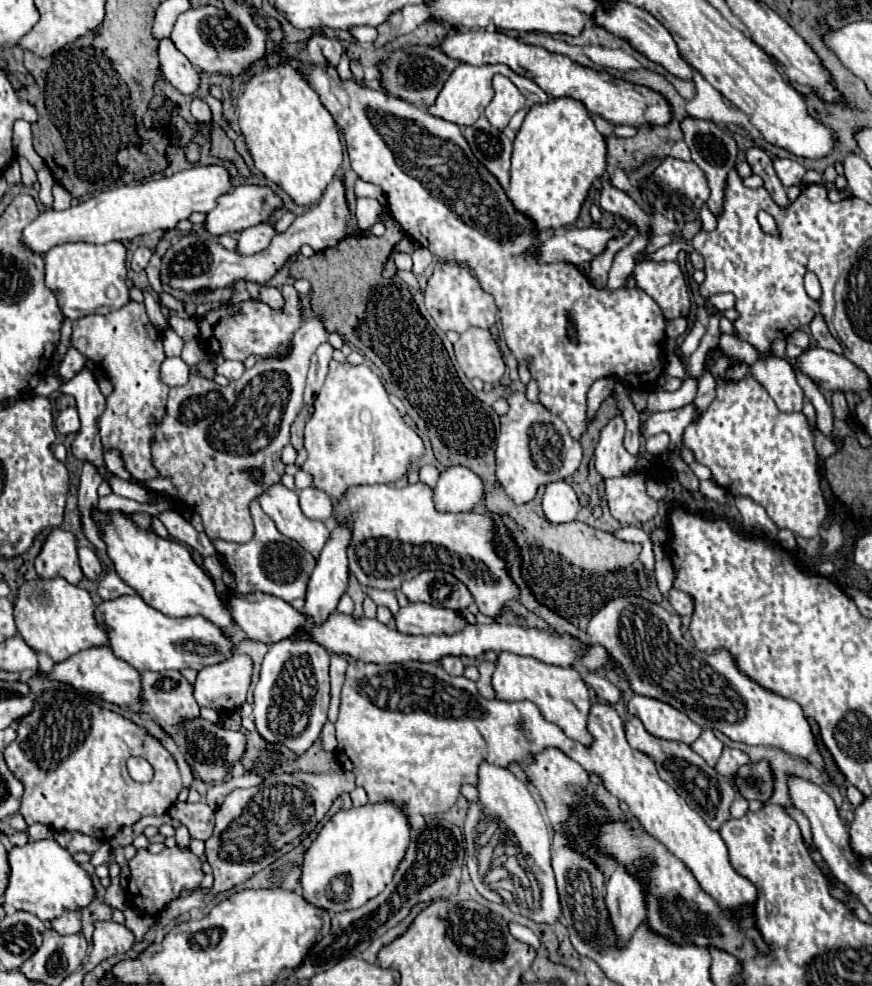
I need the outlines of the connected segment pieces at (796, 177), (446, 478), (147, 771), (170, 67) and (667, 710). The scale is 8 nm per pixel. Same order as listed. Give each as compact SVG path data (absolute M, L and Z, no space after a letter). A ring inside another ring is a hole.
M774 158L774 170L784 186L800 186L806 174L806 168L802 164L798 164L796 160L782 160L782 158Z
M464 466L446 468L434 490L434 502L440 512L468 512L484 500L484 484Z
M138 758L138 762L128 762L128 772L136 782L148 782L152 778L152 766L144 758Z
M162 40L158 48L160 72L168 78L182 94L192 94L198 88L198 68L194 68L188 58L176 50L172 40Z
M634 694L628 702L628 712L640 718L644 728L656 738L692 744L702 734L702 728L696 726L686 714L654 698Z

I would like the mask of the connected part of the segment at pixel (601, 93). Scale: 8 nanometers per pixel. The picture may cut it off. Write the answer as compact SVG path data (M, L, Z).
M460 30L440 44L440 50L456 58L460 62L472 64L472 66L484 66L484 64L506 64L516 74L532 78L546 94L552 94L554 98L574 98L584 104L584 108L590 114L598 114L606 118L612 124L630 124L630 126L642 126L642 124L666 124L670 120L668 102L644 88L630 84L626 80L614 78L608 72L594 70L582 64L572 62L564 54L552 54L546 48L524 44L516 38L510 38L502 32L486 32L486 30Z

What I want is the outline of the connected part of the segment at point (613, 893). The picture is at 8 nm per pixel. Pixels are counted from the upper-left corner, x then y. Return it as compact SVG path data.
M622 866L606 882L606 910L612 922L612 930L616 930L616 938L620 942L628 942L636 932L636 926L646 918L646 902L642 894L642 884L626 874Z

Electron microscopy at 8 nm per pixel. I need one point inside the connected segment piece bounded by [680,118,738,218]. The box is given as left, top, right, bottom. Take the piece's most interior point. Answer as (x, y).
(713, 150)

